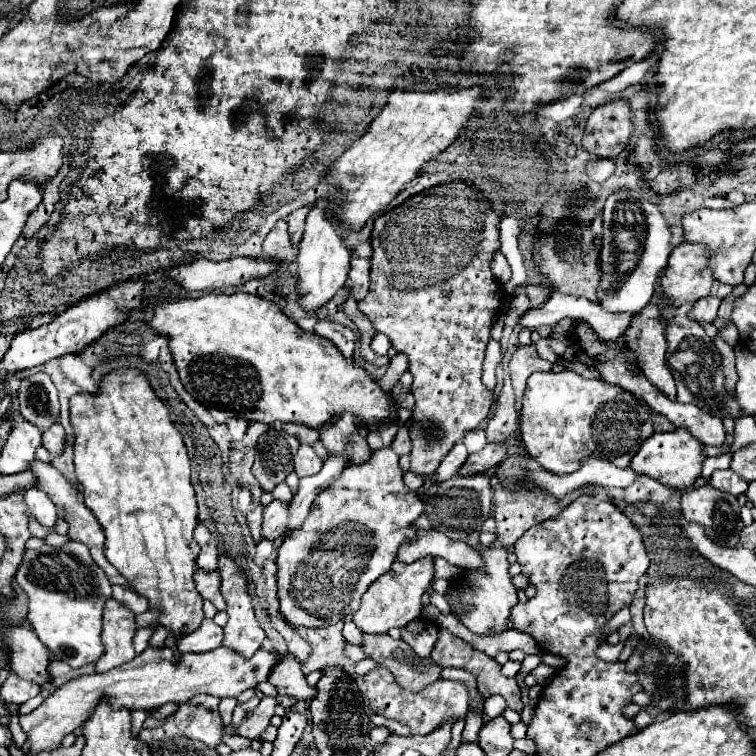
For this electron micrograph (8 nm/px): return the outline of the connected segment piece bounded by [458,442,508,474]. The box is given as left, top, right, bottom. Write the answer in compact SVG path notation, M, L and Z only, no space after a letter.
M492 442L492 444L486 444L480 452L476 454L470 454L464 468L460 468L458 474L476 474L476 472L486 472L494 466L498 466L504 458L506 458L506 444L498 444L498 442Z

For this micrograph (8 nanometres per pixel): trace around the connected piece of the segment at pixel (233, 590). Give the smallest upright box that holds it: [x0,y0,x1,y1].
[218,554,266,656]

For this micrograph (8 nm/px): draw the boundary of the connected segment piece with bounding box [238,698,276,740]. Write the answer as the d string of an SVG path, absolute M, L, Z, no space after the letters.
M262 698L258 708L248 712L242 726L238 728L238 734L248 740L260 740L262 732L270 724L270 718L274 716L274 706L276 706L276 698Z

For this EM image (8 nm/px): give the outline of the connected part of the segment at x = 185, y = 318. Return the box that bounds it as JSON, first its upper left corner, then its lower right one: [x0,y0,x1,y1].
[148,292,392,428]

